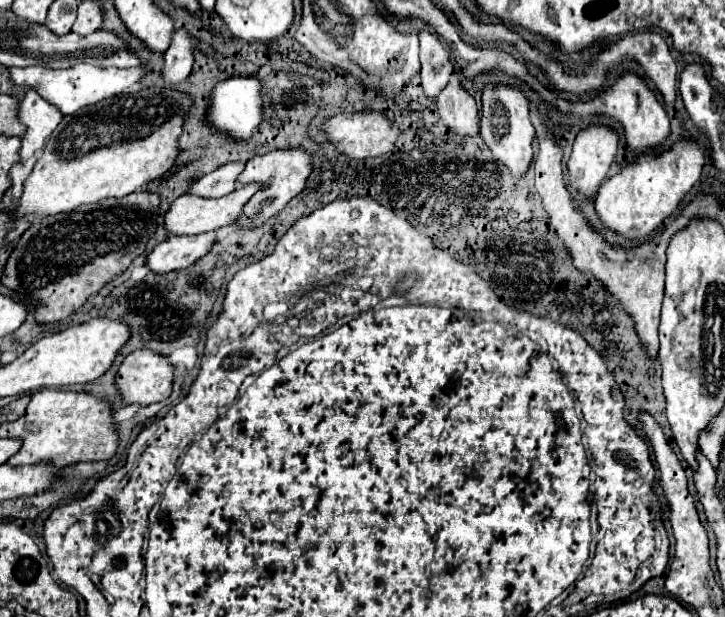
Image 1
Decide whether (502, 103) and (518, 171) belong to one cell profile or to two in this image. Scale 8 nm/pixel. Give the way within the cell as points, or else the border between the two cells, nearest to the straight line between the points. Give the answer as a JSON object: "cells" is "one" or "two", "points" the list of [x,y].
{"cells":"one","points":[[516,135]]}

